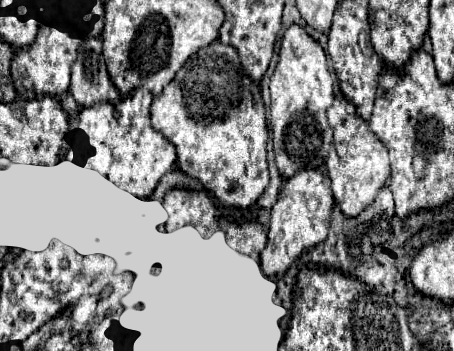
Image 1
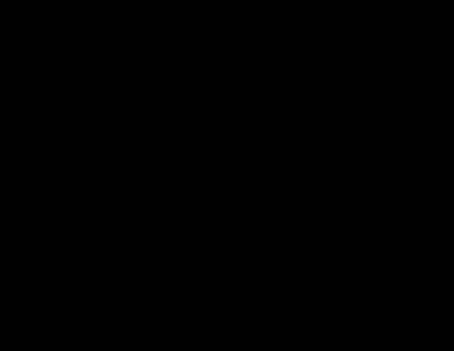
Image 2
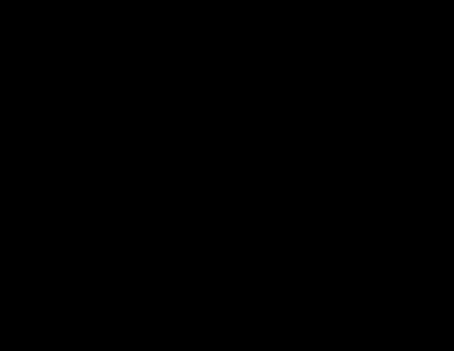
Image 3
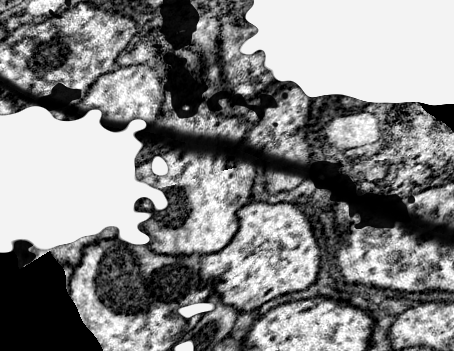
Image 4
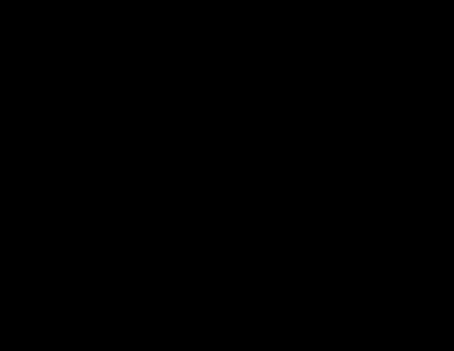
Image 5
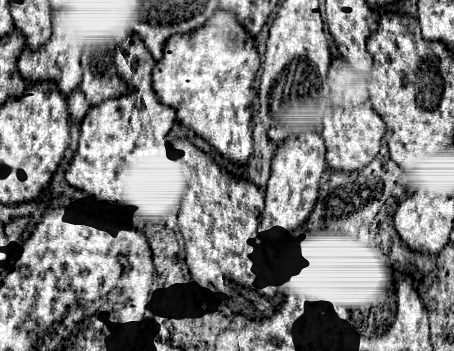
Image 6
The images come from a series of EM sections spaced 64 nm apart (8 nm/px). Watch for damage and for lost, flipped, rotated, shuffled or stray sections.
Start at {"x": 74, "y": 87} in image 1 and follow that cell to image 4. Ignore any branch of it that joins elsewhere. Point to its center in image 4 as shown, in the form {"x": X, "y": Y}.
{"x": 216, "y": 323}

